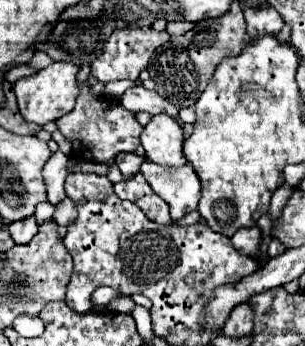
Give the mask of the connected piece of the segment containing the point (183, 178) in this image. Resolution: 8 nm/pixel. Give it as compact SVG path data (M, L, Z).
M143 161L141 169L153 191L167 201L171 207L171 219L177 223L183 215L197 209L201 197L201 181L193 167L187 163L183 167L161 167L151 161Z

